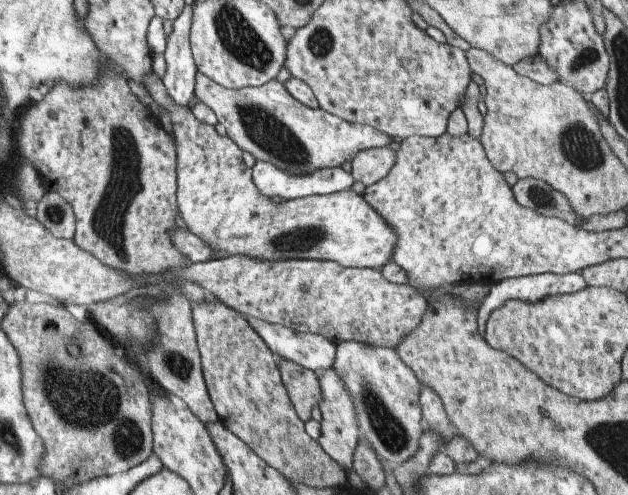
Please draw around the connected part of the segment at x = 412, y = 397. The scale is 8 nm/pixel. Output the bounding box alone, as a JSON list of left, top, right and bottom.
[330,340,424,467]

